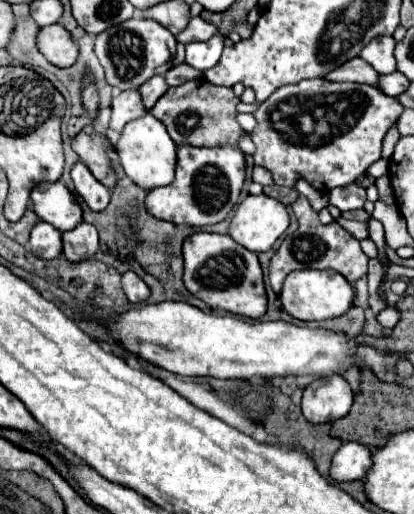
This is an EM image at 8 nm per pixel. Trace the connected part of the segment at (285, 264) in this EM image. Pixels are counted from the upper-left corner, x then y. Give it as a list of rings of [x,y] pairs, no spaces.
[[[300,195],[292,207],[294,207],[294,215],[298,217],[304,233],[302,233],[302,229],[298,229],[292,237],[286,237],[282,241],[280,249],[274,253],[272,263],[270,263],[270,285],[272,285],[274,293],[280,293],[286,275],[296,269],[334,269],[334,271],[342,273],[350,283],[358,281],[360,277],[364,277],[368,273],[368,257],[360,249],[360,241],[356,237],[352,237],[348,231],[344,231],[336,221],[322,225],[318,219],[318,213],[310,207],[310,203],[304,195]]]

